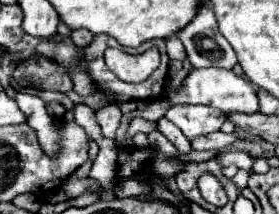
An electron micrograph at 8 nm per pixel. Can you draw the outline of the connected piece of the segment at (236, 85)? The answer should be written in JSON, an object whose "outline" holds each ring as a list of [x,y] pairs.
{"outline":[[[201,68],[201,70],[193,70],[193,72],[185,78],[181,92],[171,92],[159,100],[153,100],[143,111],[136,109],[123,114],[120,127],[116,132],[116,141],[121,142],[124,140],[128,124],[132,118],[138,116],[148,121],[157,122],[165,115],[169,106],[175,106],[175,104],[207,104],[207,106],[219,108],[219,110],[225,112],[225,114],[229,114],[229,112],[245,112],[245,114],[259,112],[257,88],[253,88],[253,84],[249,84],[245,78],[237,76],[233,70],[225,70],[225,68]]]}

